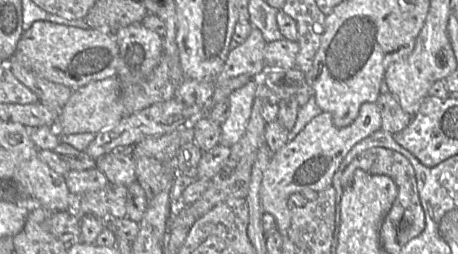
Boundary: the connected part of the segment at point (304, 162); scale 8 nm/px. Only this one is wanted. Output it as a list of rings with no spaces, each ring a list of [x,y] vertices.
[[[364,102],[356,119],[348,126],[338,128],[329,112],[322,111],[310,120],[296,137],[272,155],[261,184],[263,212],[274,216],[277,230],[286,235],[291,224],[288,199],[302,190],[320,192],[332,186],[332,179],[348,151],[358,142],[381,128],[381,115],[376,102]]]

